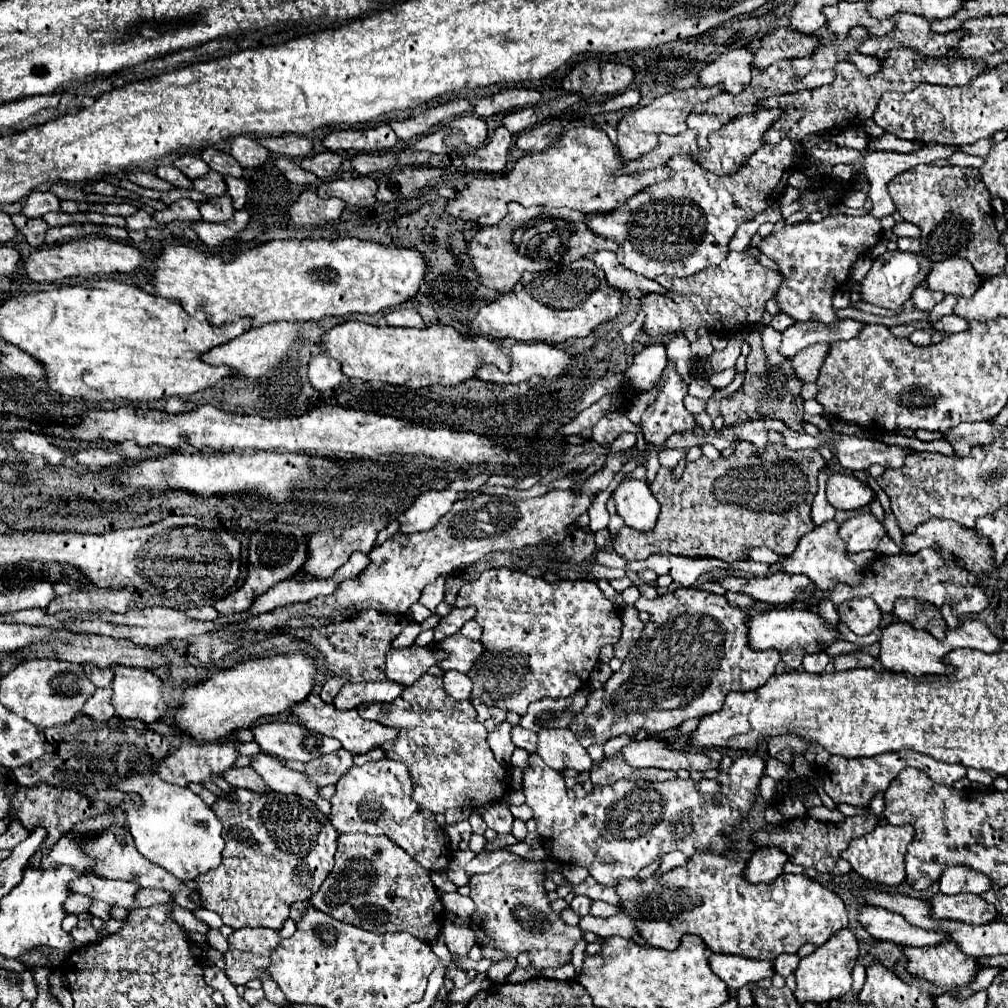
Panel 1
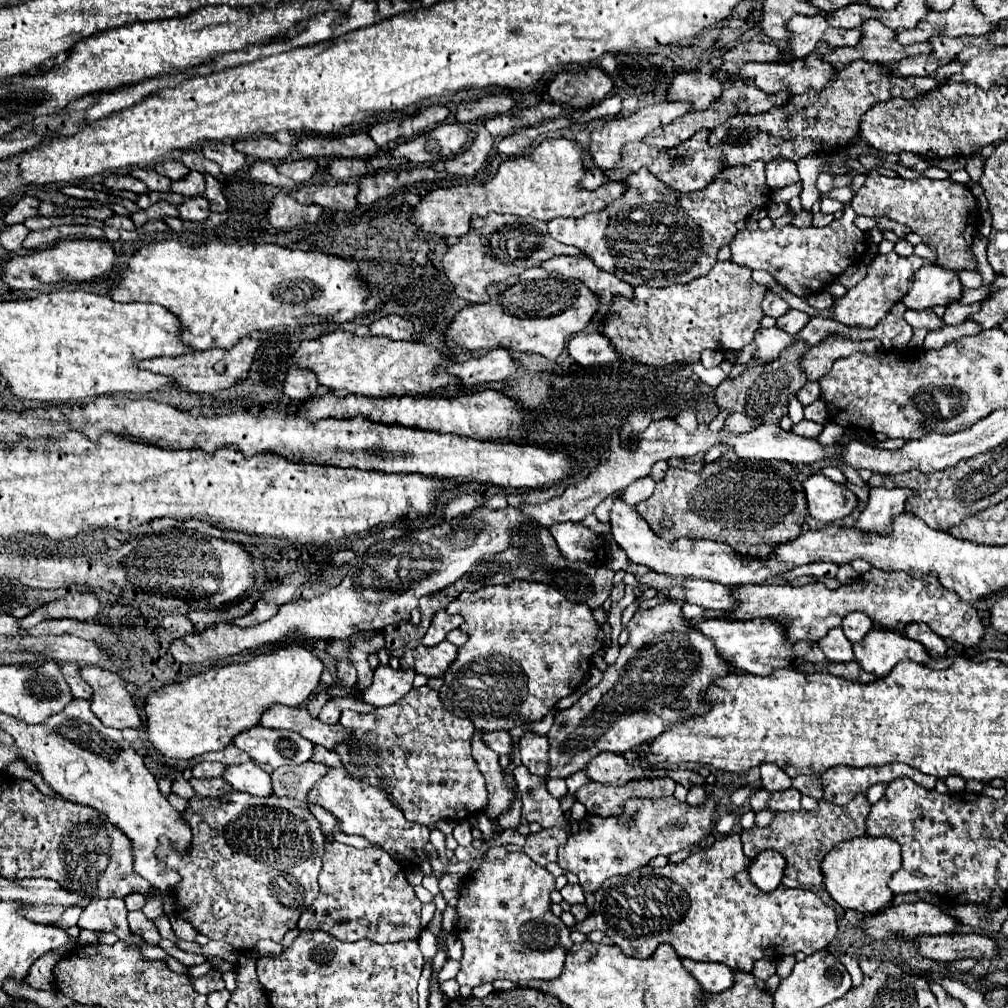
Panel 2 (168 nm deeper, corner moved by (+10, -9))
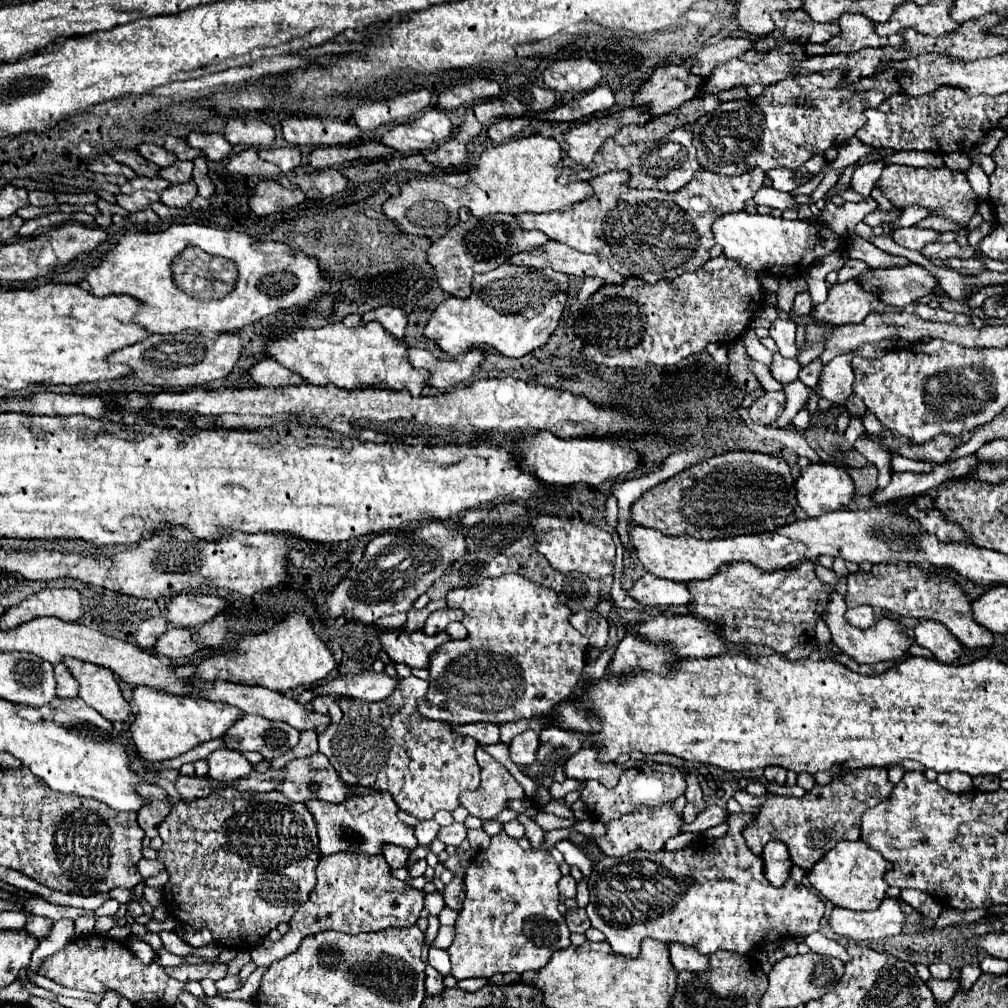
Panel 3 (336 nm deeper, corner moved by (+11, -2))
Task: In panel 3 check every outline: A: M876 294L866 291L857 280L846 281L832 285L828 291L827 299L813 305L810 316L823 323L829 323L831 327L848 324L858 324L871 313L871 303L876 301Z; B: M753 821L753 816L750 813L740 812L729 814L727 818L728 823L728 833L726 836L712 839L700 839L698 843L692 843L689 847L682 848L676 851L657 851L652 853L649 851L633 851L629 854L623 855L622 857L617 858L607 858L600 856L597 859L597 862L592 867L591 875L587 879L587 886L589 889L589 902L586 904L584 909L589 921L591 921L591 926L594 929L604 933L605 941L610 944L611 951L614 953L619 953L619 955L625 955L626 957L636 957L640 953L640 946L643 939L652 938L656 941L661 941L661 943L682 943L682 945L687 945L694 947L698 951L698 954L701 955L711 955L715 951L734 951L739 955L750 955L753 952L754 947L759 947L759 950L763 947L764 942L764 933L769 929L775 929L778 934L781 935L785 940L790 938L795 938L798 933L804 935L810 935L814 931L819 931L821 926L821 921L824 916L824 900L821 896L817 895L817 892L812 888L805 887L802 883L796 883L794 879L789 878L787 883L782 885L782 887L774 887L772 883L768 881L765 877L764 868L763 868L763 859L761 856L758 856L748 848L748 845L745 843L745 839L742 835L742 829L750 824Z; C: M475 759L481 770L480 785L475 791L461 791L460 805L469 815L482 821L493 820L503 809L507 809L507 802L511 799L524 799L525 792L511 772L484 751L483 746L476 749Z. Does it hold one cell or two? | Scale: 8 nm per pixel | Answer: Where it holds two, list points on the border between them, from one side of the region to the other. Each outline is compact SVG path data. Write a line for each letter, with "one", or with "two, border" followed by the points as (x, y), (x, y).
A: one
B: one
C: one

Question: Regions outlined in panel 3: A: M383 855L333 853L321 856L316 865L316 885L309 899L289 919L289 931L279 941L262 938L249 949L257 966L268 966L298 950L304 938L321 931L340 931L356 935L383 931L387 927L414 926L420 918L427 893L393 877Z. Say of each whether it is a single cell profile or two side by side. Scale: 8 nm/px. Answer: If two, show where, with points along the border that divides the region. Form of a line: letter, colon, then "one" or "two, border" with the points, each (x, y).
A: one

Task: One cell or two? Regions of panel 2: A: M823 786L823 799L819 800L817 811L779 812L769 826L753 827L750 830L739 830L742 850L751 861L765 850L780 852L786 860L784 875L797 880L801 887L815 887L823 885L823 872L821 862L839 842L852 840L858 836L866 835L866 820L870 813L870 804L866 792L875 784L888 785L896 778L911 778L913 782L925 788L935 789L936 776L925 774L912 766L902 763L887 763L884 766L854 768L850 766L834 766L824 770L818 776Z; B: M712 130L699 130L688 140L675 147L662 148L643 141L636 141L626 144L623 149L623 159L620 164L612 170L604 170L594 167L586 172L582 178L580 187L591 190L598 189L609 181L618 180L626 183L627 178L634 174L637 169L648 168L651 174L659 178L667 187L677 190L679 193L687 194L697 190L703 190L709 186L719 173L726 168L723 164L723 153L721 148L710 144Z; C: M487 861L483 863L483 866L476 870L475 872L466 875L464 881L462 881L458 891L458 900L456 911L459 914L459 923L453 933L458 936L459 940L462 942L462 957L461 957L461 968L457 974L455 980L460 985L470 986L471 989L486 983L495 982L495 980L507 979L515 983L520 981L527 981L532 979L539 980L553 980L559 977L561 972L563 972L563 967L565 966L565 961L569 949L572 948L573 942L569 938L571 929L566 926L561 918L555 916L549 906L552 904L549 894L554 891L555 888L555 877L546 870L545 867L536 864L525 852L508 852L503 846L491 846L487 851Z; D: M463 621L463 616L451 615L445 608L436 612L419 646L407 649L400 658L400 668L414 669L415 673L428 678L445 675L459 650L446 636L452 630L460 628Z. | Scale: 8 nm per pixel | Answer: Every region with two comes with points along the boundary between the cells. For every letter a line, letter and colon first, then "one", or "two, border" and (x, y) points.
A: two, border (865, 793), (858, 793), (845, 805), (837, 805), (824, 799), (822, 800)
B: one
C: one
D: two, border (445, 638), (435, 645), (427, 646), (420, 643)

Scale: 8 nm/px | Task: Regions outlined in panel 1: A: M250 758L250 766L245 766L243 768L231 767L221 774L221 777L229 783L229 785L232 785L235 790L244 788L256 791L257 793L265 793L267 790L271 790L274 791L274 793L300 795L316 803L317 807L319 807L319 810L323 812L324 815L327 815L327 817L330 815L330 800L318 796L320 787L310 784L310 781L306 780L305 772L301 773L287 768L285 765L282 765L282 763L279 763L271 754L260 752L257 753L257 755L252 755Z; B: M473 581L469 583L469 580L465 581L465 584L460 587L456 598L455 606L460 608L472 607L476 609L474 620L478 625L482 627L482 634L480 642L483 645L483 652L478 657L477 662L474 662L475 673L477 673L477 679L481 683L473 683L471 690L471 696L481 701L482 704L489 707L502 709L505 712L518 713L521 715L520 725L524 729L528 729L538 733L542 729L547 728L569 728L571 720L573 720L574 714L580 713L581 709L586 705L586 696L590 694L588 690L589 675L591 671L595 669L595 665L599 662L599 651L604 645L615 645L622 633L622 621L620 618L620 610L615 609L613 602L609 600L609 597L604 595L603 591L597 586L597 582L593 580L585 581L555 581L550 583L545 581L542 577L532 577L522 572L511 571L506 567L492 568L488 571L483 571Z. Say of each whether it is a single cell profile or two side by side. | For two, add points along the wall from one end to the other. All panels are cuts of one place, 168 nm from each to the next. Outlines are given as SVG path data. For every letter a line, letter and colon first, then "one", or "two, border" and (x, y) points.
A: two, border (249, 768), (257, 774), (267, 789)
B: two, border (586, 687), (581, 687), (568, 696), (556, 699), (545, 697), (534, 700), (522, 716)

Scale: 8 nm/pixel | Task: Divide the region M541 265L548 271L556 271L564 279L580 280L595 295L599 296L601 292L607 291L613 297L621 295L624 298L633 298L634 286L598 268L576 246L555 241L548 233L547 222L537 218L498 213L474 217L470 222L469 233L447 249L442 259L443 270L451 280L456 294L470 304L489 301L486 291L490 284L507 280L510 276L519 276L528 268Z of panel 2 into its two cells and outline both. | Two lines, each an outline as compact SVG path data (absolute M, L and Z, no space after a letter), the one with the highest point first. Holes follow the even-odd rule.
M490 213L485 217L472 218L469 233L447 249L442 266L460 298L468 300L470 304L482 304L490 299L486 292L490 284L507 280L510 276L519 276L528 268L541 266L546 260L557 256L586 257L586 254L576 246L555 241L548 233L547 222L543 220Z
M557 256L543 262L542 267L548 271L556 271L564 279L580 280L598 296L603 291L611 292L613 297L621 295L628 299L634 295L634 286L610 272L604 272L588 257Z

